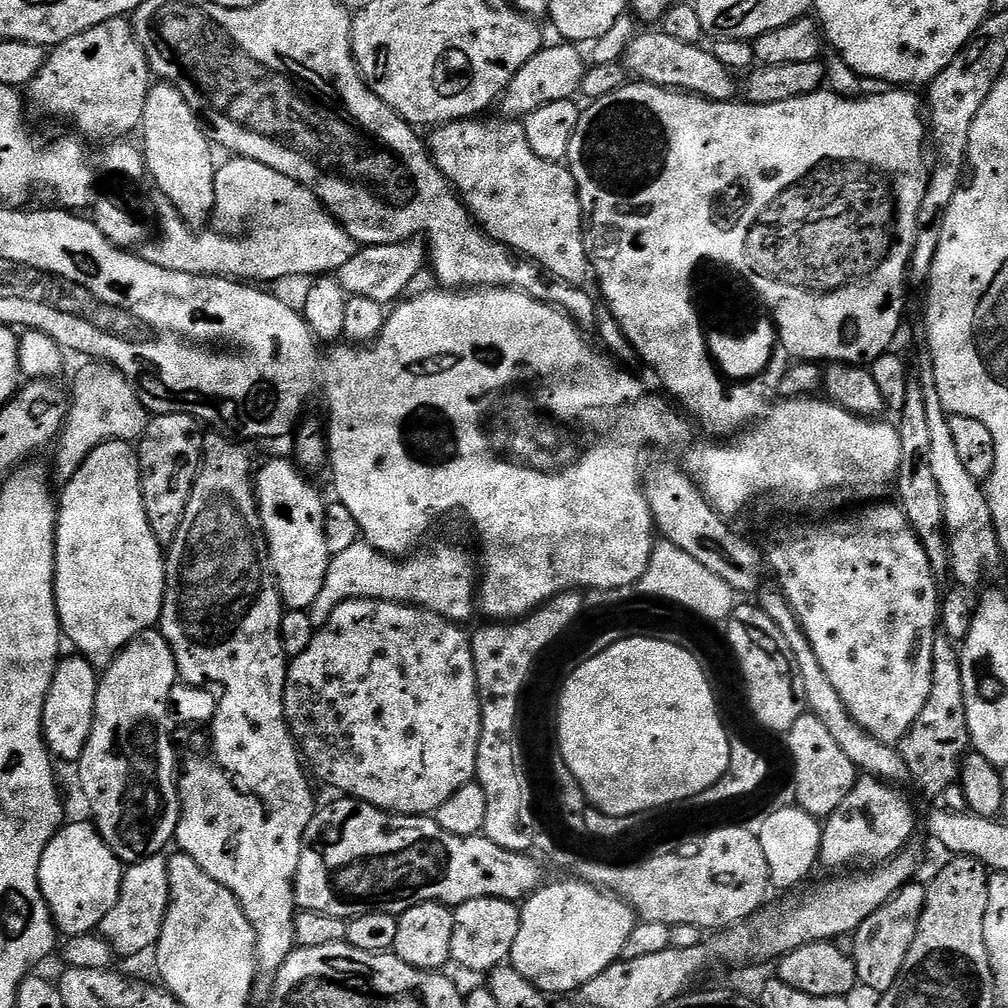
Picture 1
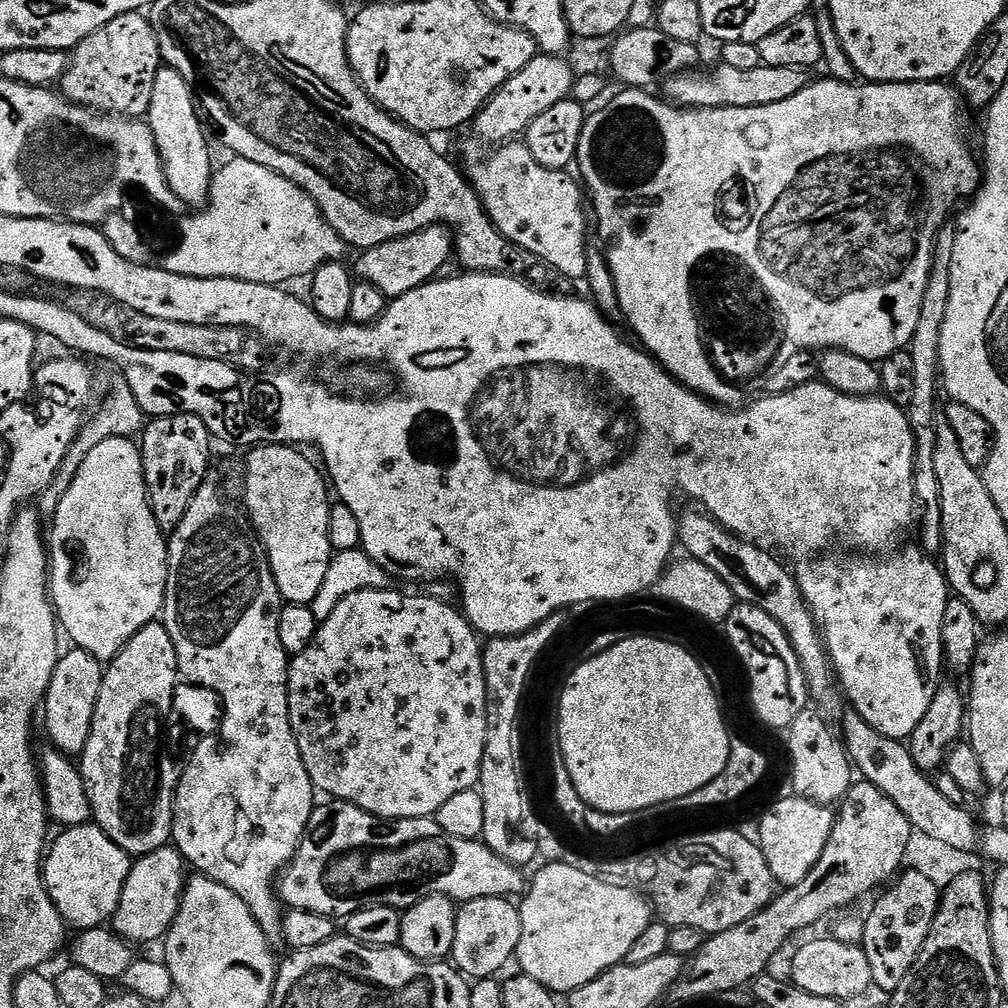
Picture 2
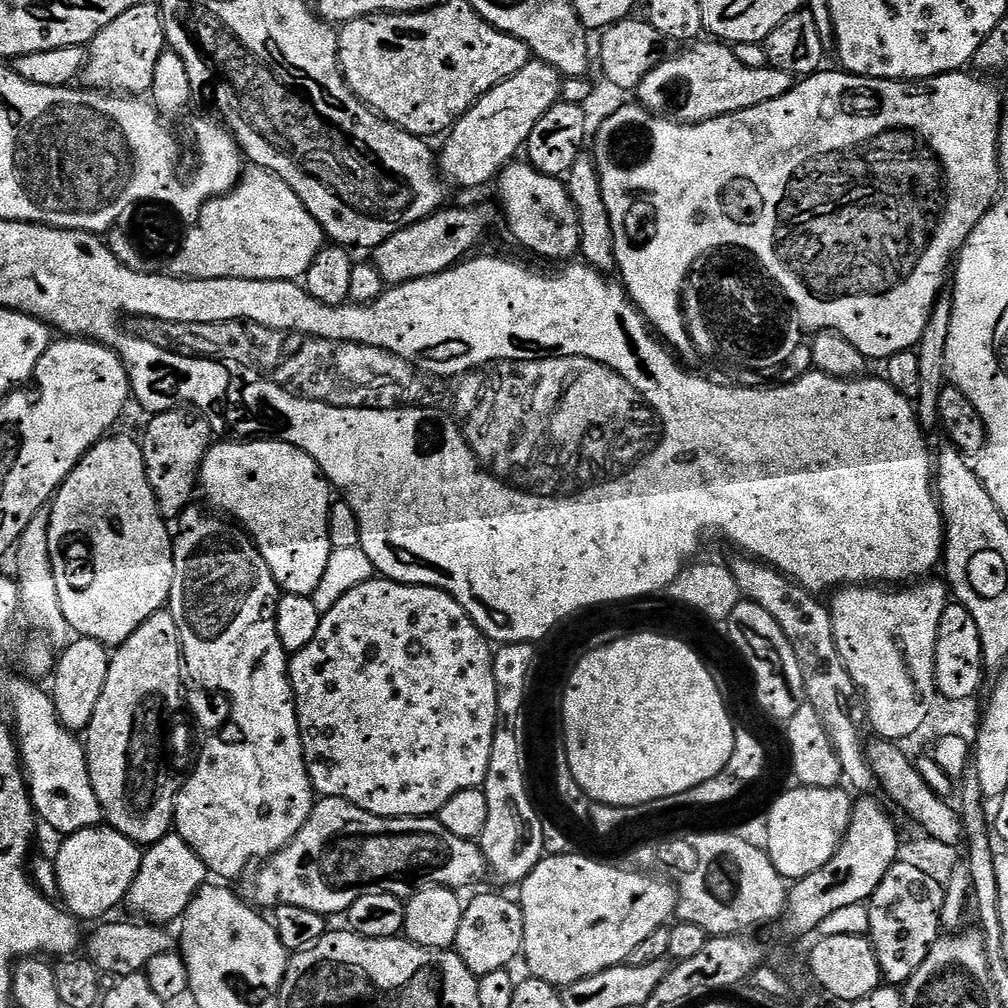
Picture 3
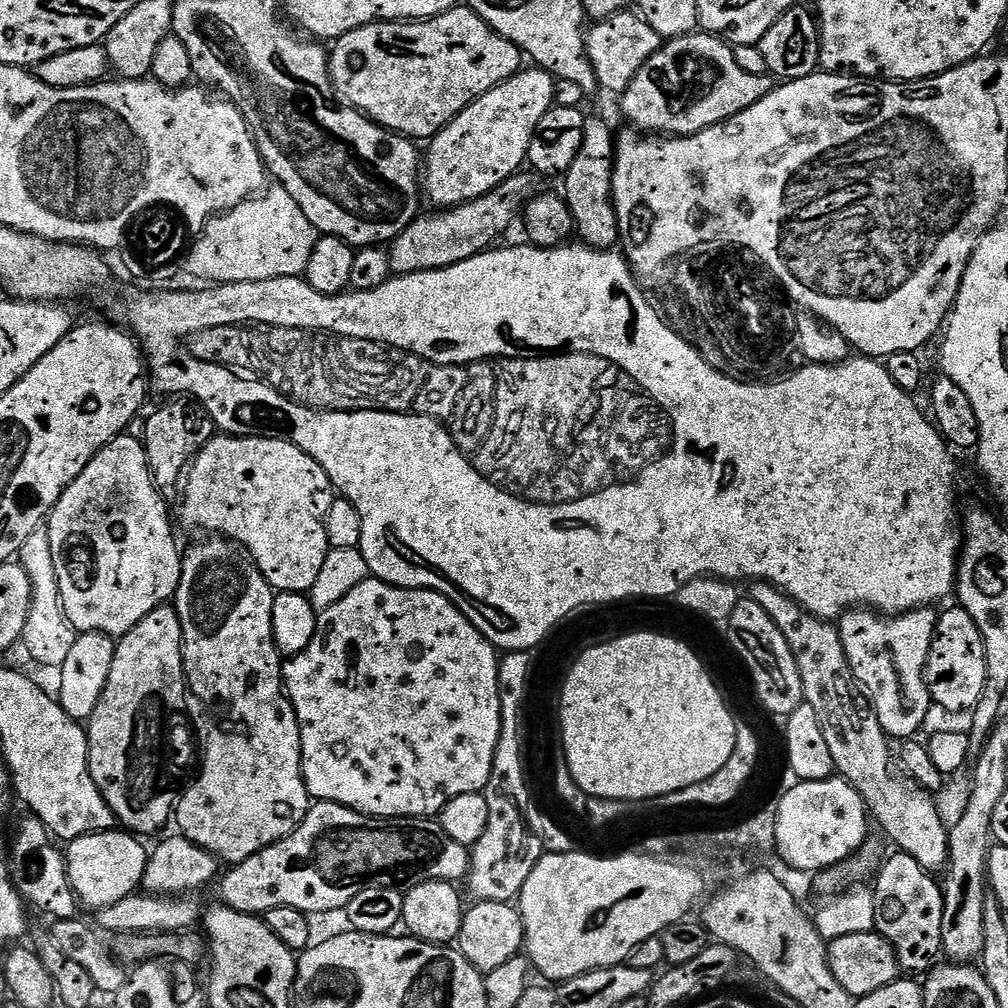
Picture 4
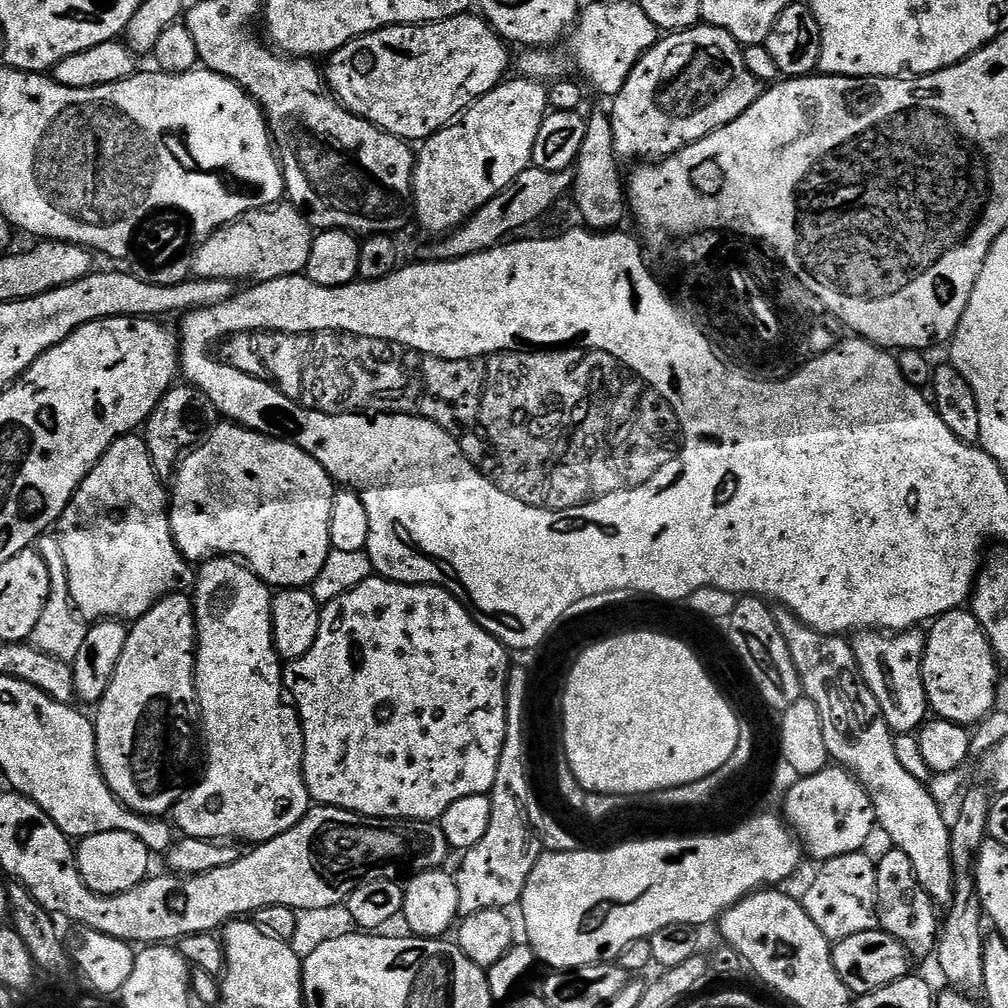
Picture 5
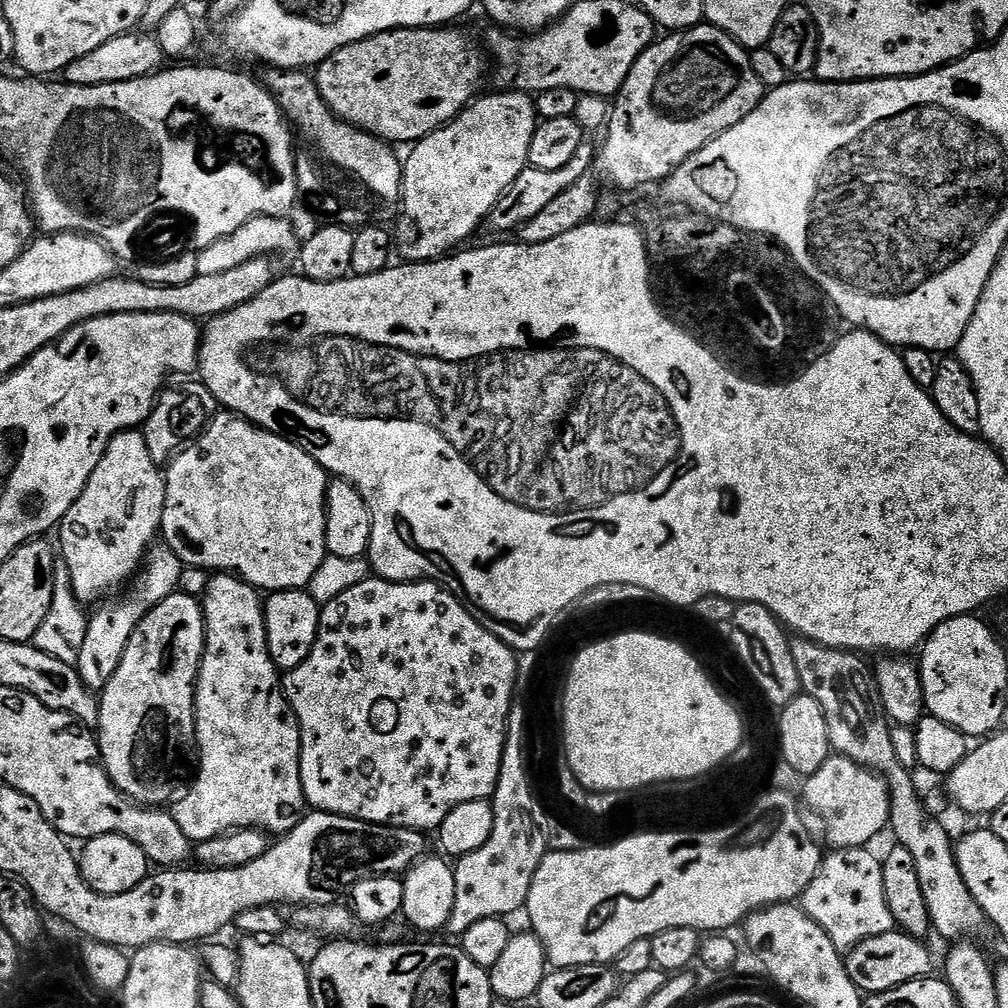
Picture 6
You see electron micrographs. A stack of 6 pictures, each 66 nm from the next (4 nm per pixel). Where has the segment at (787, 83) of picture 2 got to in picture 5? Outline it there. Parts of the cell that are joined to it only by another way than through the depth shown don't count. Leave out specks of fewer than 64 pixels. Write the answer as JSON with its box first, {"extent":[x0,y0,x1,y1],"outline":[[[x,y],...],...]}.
{"extent":[610,22,762,162],"outline":[[[703,22],[696,25],[695,28],[687,28],[685,32],[674,32],[665,35],[657,40],[656,45],[643,56],[641,60],[634,66],[634,70],[630,70],[630,74],[626,78],[626,82],[622,86],[622,90],[611,101],[610,117],[613,128],[613,150],[621,161],[636,160],[640,162],[659,162],[665,156],[672,156],[676,152],[681,152],[686,146],[690,146],[694,142],[698,142],[702,138],[706,138],[714,130],[718,130],[722,126],[726,126],[730,122],[734,122],[734,118],[738,118],[746,110],[750,110],[750,106],[754,106],[754,102],[759,98],[762,91],[761,81],[754,78],[754,74],[750,74],[750,70],[746,70],[746,62],[744,61],[744,53],[738,47],[735,38],[726,30],[714,28],[711,24]]]}

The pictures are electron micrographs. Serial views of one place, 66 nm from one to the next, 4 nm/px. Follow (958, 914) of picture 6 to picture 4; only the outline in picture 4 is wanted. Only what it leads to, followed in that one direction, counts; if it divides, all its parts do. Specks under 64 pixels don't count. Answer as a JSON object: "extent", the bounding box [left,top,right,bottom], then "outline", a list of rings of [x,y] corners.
{"extent":[750,582,949,874],"outline":[[[756,582],[751,585],[752,592],[750,592],[751,599],[758,602],[758,606],[762,606],[762,610],[766,610],[766,614],[770,614],[770,622],[774,622],[774,626],[778,626],[778,630],[782,630],[782,634],[786,638],[786,646],[790,646],[790,654],[794,654],[794,662],[798,666],[798,674],[802,678],[802,690],[804,691],[804,703],[814,706],[814,714],[818,714],[818,722],[822,726],[822,730],[826,734],[826,746],[830,746],[830,758],[832,759],[832,767],[846,782],[850,782],[850,786],[854,786],[854,790],[858,790],[858,794],[864,800],[864,806],[868,809],[871,819],[880,823],[880,828],[889,836],[890,839],[896,843],[895,847],[899,851],[910,854],[910,858],[917,860],[922,867],[927,868],[929,872],[936,874],[948,863],[948,833],[949,829],[945,827],[942,818],[939,817],[936,809],[936,802],[933,793],[921,788],[916,781],[911,778],[905,778],[901,773],[895,772],[892,769],[892,752],[888,749],[890,744],[890,737],[882,730],[882,726],[878,722],[878,714],[872,708],[872,701],[868,698],[868,693],[861,688],[860,683],[856,681],[854,670],[850,670],[850,658],[846,658],[846,646],[842,646],[842,634],[839,627],[833,621],[819,620],[814,614],[810,614],[803,606],[794,598],[787,596],[781,588],[776,588],[772,584],[763,582]]]}

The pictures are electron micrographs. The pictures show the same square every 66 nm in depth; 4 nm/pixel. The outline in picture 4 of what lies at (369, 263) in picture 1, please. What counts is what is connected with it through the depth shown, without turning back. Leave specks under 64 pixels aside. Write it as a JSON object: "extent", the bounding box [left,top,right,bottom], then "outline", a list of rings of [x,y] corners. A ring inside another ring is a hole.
{"extent":[387,174,533,276],"outline":[[[517,174],[502,182],[484,196],[459,204],[457,208],[433,211],[433,216],[421,214],[402,234],[395,236],[387,245],[393,273],[397,276],[418,274],[454,266],[474,258],[479,252],[487,252],[512,223],[521,219],[526,207],[526,197],[533,191],[531,175]],[[529,191],[529,192],[528,192]],[[528,192],[528,193],[527,193]],[[525,195],[525,196],[524,196]],[[496,240],[496,241],[495,241]]]}

